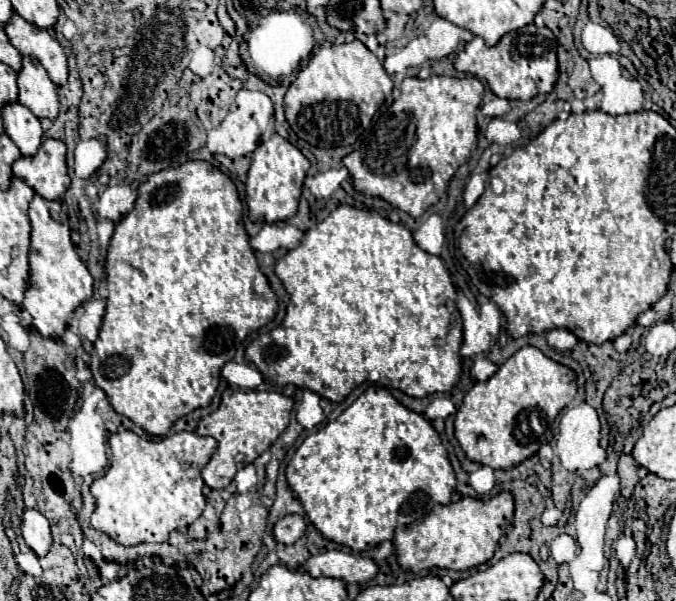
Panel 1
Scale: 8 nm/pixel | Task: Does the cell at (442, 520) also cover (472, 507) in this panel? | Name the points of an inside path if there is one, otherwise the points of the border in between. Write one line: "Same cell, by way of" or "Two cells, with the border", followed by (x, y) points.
Same cell, by way of (457, 516)

